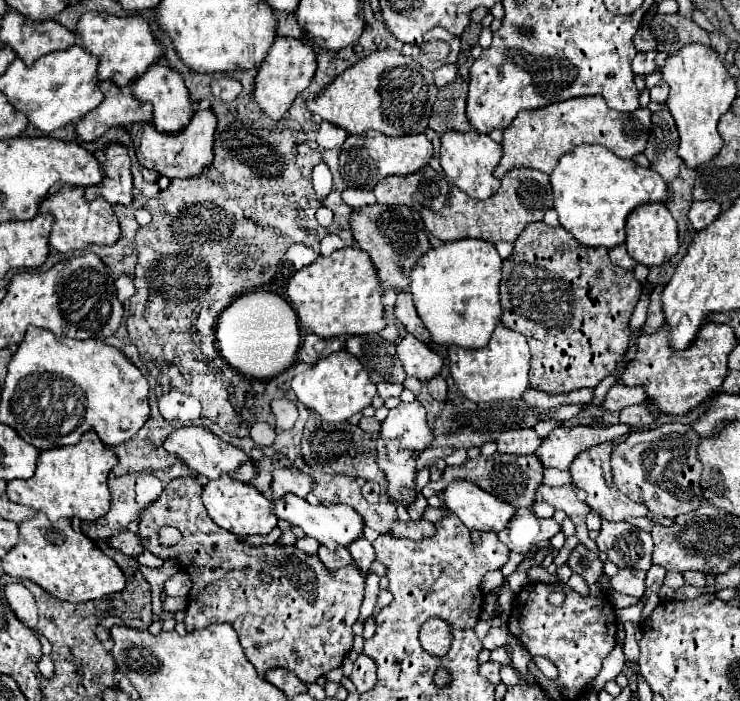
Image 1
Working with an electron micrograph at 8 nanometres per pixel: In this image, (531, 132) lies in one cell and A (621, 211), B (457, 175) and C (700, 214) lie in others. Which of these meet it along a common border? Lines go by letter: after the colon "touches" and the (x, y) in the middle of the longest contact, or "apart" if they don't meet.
A: touches (591, 144)
B: touches (498, 162)
C: apart

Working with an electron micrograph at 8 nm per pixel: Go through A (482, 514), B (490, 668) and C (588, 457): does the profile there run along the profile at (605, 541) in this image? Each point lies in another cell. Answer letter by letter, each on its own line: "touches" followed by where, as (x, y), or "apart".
A: apart
B: apart
C: touches (614, 520)

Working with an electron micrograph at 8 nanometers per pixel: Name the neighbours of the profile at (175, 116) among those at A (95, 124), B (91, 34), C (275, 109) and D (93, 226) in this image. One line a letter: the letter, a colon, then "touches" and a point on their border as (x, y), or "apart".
A: touches (145, 102)
B: touches (142, 74)
C: apart
D: apart

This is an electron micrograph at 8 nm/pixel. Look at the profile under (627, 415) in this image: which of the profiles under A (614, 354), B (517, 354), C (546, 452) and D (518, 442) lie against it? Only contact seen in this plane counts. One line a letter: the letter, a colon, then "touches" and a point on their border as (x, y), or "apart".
A: apart
B: apart
C: touches (627, 424)
D: apart

